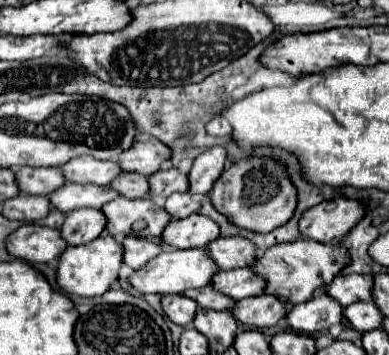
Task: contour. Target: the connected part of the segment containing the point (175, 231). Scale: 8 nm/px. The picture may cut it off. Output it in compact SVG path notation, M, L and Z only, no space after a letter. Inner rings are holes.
M197 213L189 215L187 219L173 219L161 235L161 239L175 249L207 247L207 243L211 243L217 237L219 237L217 223Z

